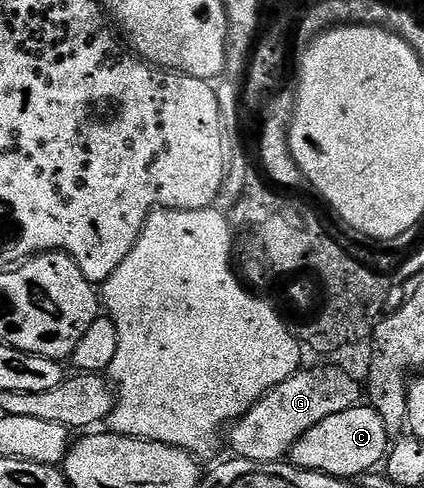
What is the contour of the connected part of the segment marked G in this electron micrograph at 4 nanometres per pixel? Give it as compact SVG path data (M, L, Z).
M315 367L312 371L301 369L293 377L281 381L281 385L273 388L268 395L262 395L241 418L230 424L231 447L236 456L258 463L278 463L290 456L293 445L313 429L313 425L321 425L325 417L333 417L333 413L345 413L345 409L353 409L360 406L365 391L359 383L347 371L339 367Z

